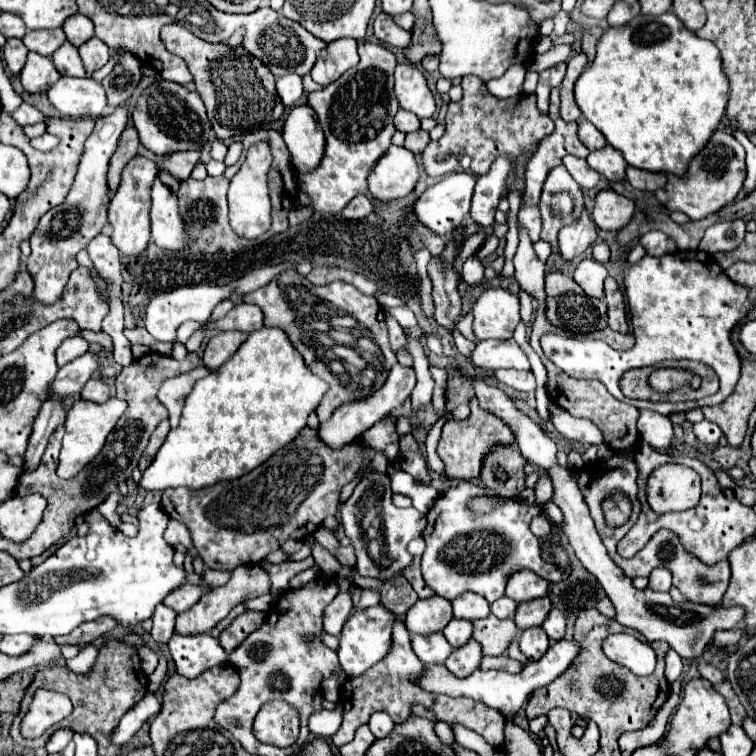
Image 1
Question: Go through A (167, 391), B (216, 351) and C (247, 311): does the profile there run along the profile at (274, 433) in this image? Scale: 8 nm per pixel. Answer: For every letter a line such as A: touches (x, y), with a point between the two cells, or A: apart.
A: touches (187, 396)
B: touches (232, 355)
C: touches (255, 330)

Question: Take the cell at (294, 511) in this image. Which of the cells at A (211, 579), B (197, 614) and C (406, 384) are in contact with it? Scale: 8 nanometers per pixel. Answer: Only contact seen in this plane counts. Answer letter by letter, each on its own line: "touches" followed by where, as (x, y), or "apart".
A: touches (219, 570)
B: touches (244, 563)
C: touches (353, 440)

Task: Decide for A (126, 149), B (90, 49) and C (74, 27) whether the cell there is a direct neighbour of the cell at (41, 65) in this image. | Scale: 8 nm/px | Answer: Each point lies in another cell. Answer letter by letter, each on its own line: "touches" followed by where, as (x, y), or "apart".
A: apart
B: apart
C: apart

